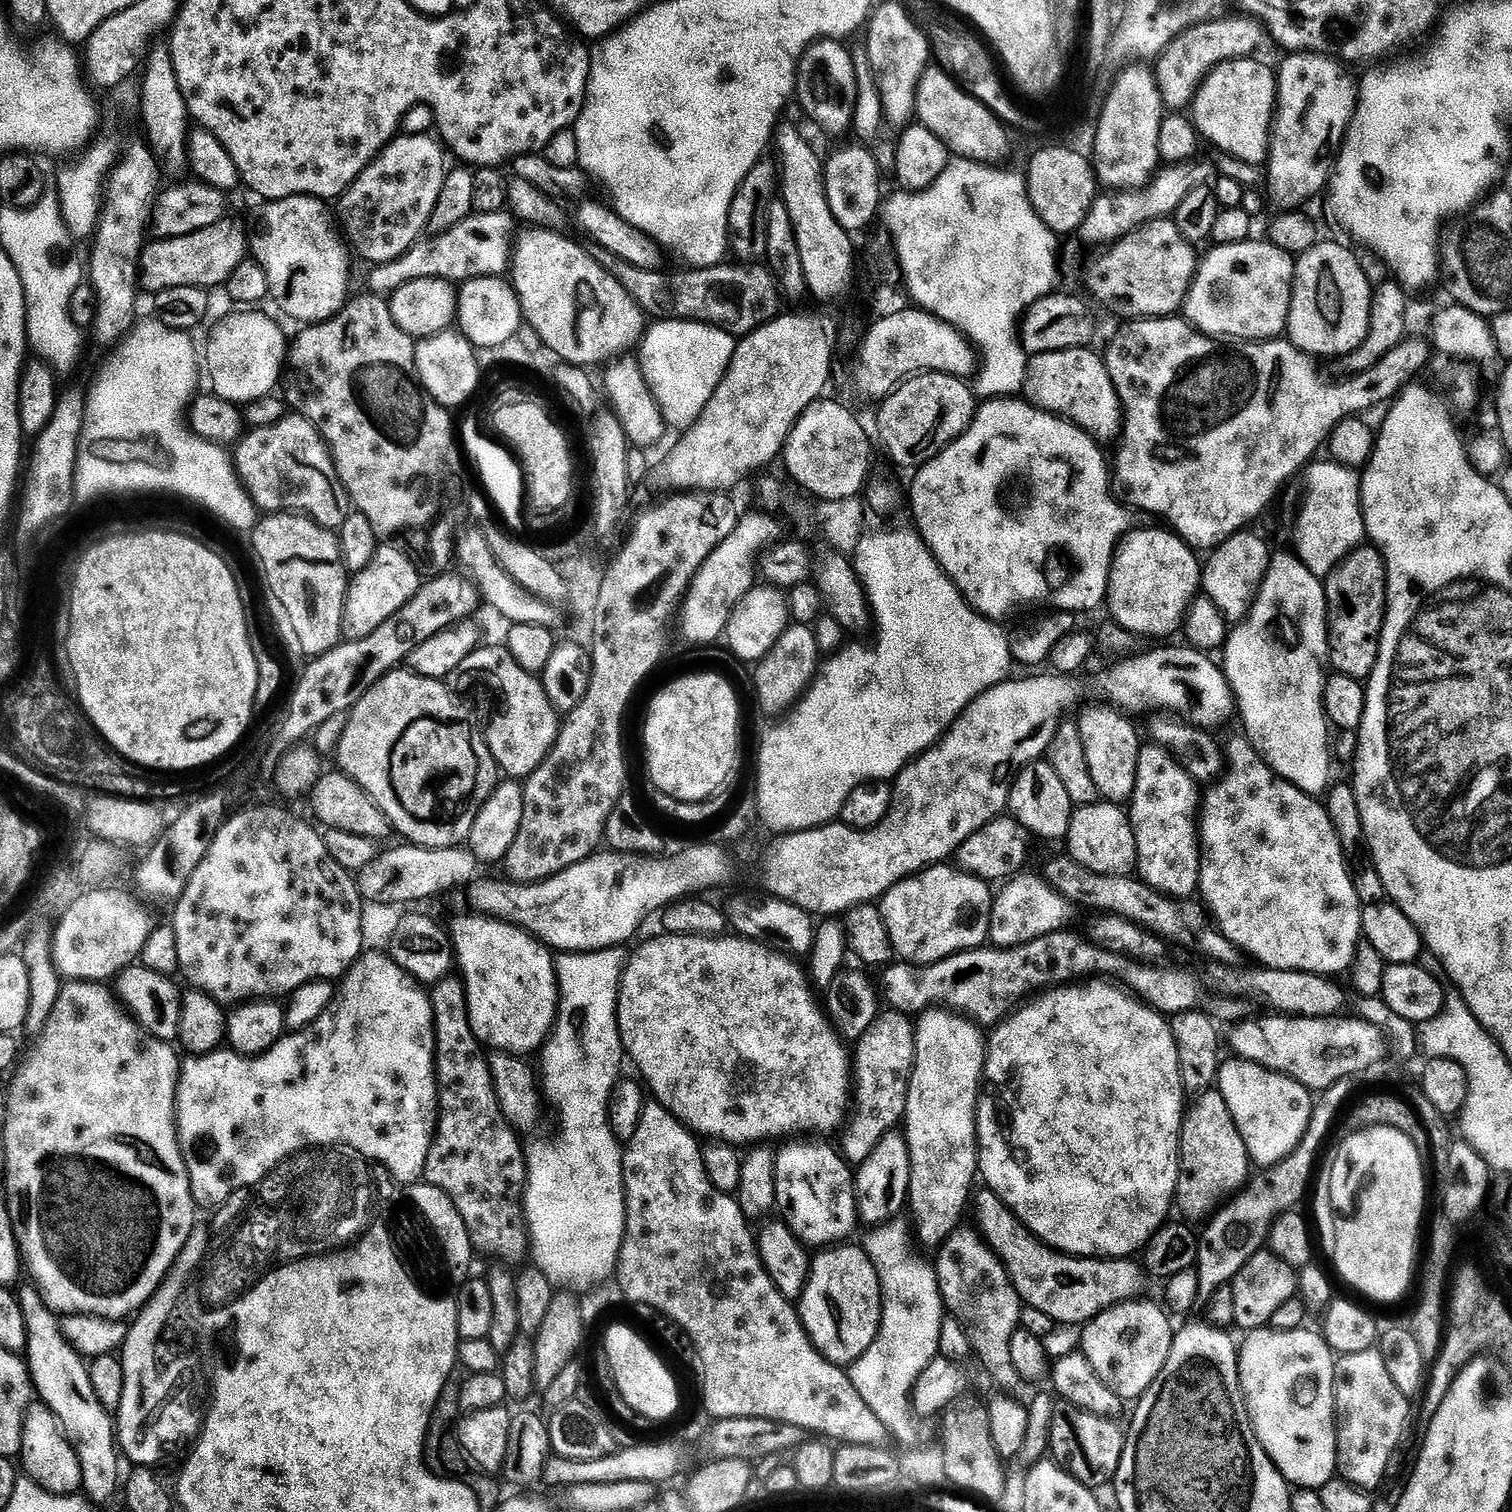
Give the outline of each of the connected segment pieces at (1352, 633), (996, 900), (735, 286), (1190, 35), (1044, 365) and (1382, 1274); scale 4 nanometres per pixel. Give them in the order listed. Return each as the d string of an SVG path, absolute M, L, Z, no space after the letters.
M1376 546L1355 548L1324 580L1328 603L1328 660L1337 673L1367 681L1378 662L1384 612L1388 608L1388 575Z
M1013 875L1011 879L1003 885L1004 889L998 891L992 897L992 907L987 916L987 939L993 947L1013 948L1014 945L1022 945L1026 942L1033 941L1034 938L1044 937L1048 933L1057 931L1066 916L1066 901L1053 890L1039 876L1019 876Z
M616 260L614 266L614 275L616 280L625 288L626 294L630 296L632 301L635 302L640 308L640 311L644 313L645 317L651 318L653 321L657 320L697 320L699 324L709 324L714 326L718 330L722 330L726 334L735 336L737 338L743 338L750 335L754 330L758 330L762 326L766 326L770 321L775 320L777 316L781 315L782 307L780 308L780 288L776 285L776 280L767 272L769 269L764 266L735 266L731 268L731 263L725 262L723 264L713 264L711 266L700 266L695 270L690 270L686 276L678 276L673 281L668 276L663 276L660 272L647 272L646 267L637 266L635 263L628 263L625 260Z
M1212 18L1205 23L1198 23L1192 28L1185 29L1178 34L1154 64L1156 81L1160 87L1160 93L1164 95L1164 106L1168 110L1184 110L1191 105L1192 99L1196 96L1196 91L1200 89L1205 78L1217 68L1219 64L1225 64L1228 60L1242 60L1252 58L1257 55L1256 51L1266 44L1266 29L1259 20L1251 18L1239 18L1240 20L1220 20L1222 18Z
M1091 347L1058 350L1031 357L1026 370L1023 395L1029 404L1077 424L1093 438L1110 436L1119 431L1122 422L1120 399L1110 382L1103 355L1092 353Z
M1386 1127L1364 1128L1344 1136L1336 1157L1332 1160L1332 1169L1328 1172L1328 1204L1332 1207L1332 1244L1336 1249L1332 1252L1332 1260L1336 1263L1336 1272L1352 1288L1357 1288L1364 1296L1377 1300L1380 1304L1392 1304L1400 1300L1408 1292L1408 1287L1414 1284L1414 1273L1418 1268L1418 1256L1416 1258L1416 1243L1420 1240L1420 1223L1424 1220L1424 1164L1420 1161L1421 1149L1416 1148L1415 1142L1397 1129Z

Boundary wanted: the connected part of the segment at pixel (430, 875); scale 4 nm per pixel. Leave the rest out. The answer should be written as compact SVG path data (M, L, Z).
M400 842L397 848L377 851L374 862L358 873L360 895L372 906L409 906L431 896L440 896L451 888L463 889L481 879L481 861L467 847L421 848L419 844Z

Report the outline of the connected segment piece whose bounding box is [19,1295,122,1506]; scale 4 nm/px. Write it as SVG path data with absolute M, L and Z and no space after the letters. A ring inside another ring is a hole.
M21 1295L19 1302L28 1331L26 1363L32 1374L35 1395L58 1418L64 1435L72 1443L82 1470L83 1495L93 1505L104 1504L115 1492L117 1495L122 1484L122 1456L117 1447L113 1417L102 1406L102 1402L98 1402L98 1394L94 1394L94 1386L90 1386L85 1357L79 1356L66 1342L57 1313L36 1298L31 1300Z

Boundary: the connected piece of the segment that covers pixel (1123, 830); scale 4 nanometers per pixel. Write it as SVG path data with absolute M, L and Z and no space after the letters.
M1097 802L1077 807L1069 822L1066 844L1067 855L1086 866L1086 870L1094 870L1098 874L1127 876L1136 867L1135 836L1131 822L1127 811L1116 802Z

